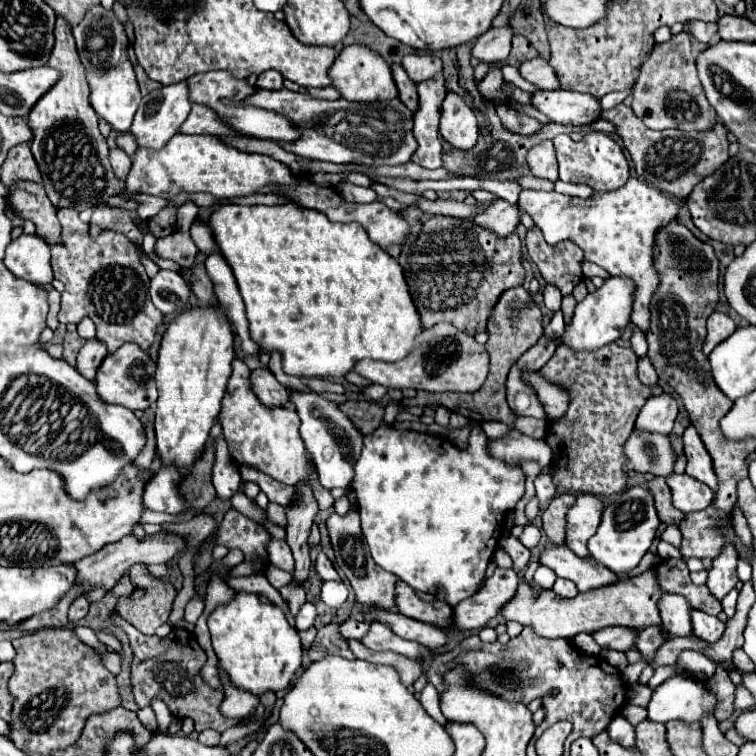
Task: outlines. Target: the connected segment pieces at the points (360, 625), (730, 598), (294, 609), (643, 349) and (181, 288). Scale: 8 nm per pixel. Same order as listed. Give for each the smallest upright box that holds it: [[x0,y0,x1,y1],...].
[[340,618,368,640],[722,590,738,620],[278,584,306,616],[632,326,648,358],[150,270,190,314]]

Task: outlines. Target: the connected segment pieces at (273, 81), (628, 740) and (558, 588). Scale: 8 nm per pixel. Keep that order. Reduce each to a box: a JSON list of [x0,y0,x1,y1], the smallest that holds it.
[[258,70,284,90],[606,716,636,748],[552,578,578,598]]

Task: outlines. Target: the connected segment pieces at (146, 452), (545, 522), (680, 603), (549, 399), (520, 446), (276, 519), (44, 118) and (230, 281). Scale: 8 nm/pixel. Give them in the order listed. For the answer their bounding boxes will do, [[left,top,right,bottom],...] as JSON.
[[134,424,156,470],[542,494,576,544],[660,594,692,636],[522,370,570,420],[488,430,552,466],[266,502,286,529],[28,18,126,208],[204,252,260,356]]

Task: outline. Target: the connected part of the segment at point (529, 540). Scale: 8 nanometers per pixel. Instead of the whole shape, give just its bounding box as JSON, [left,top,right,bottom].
[518,524,540,548]

